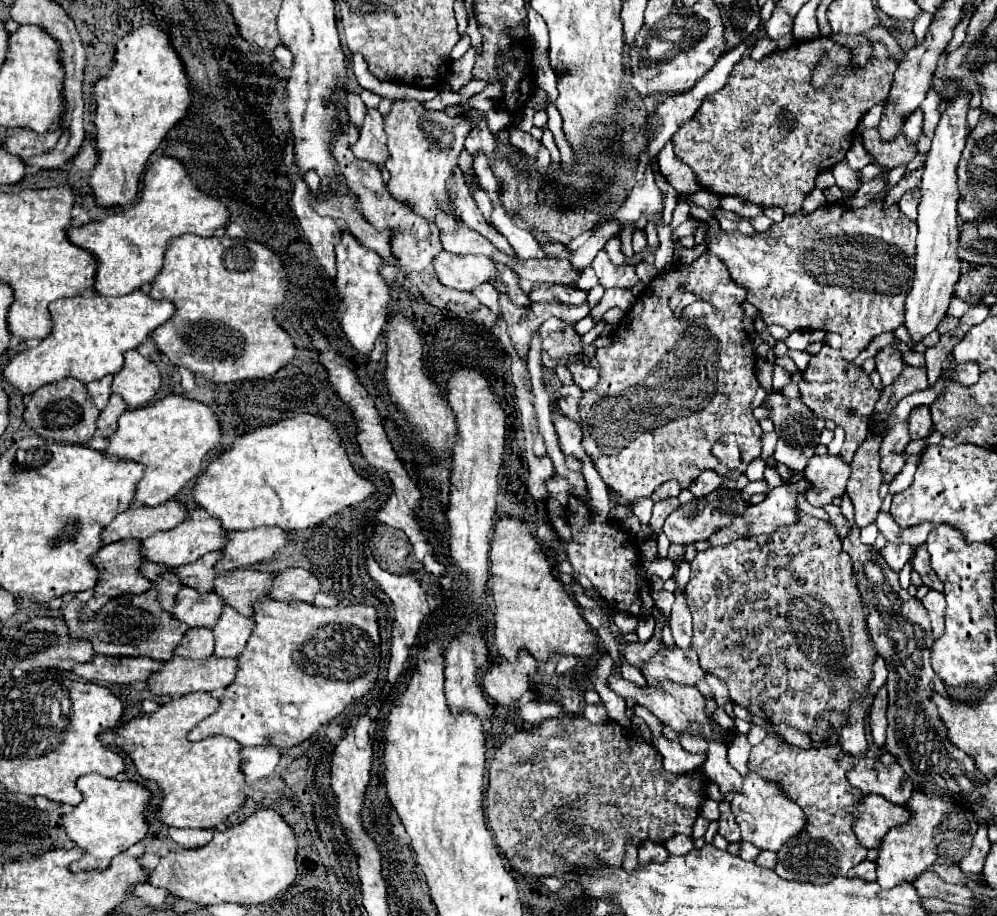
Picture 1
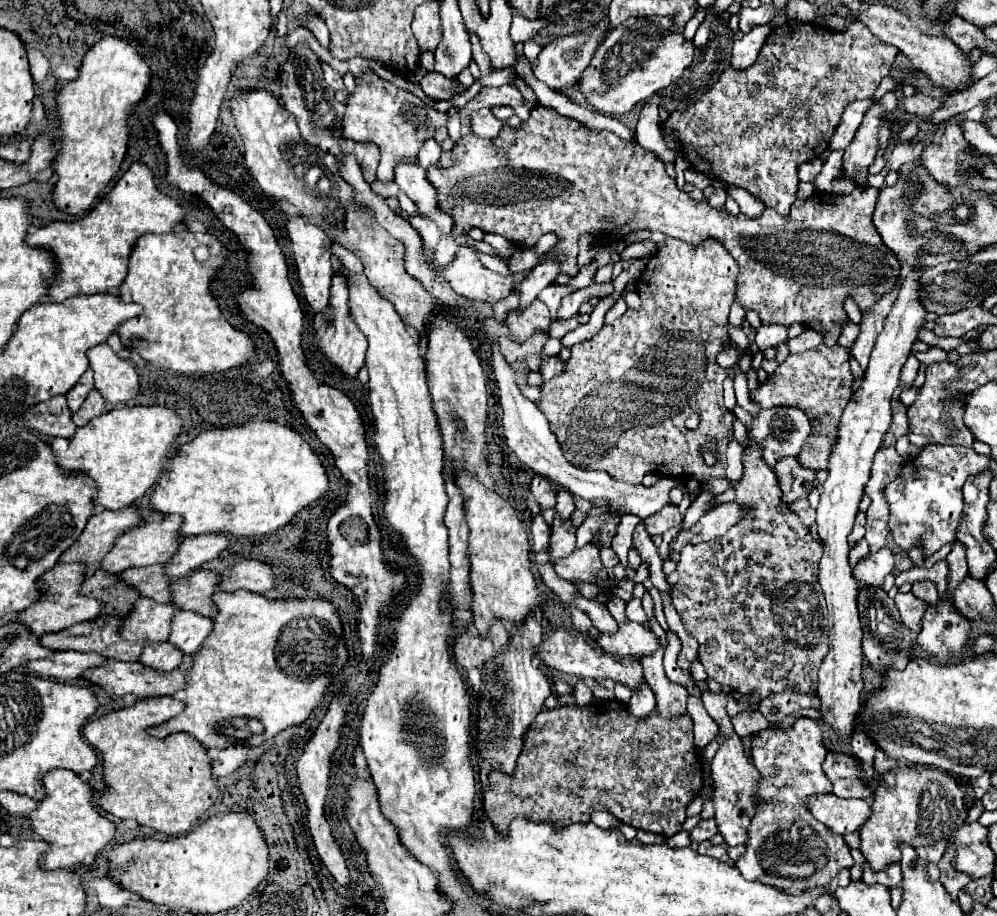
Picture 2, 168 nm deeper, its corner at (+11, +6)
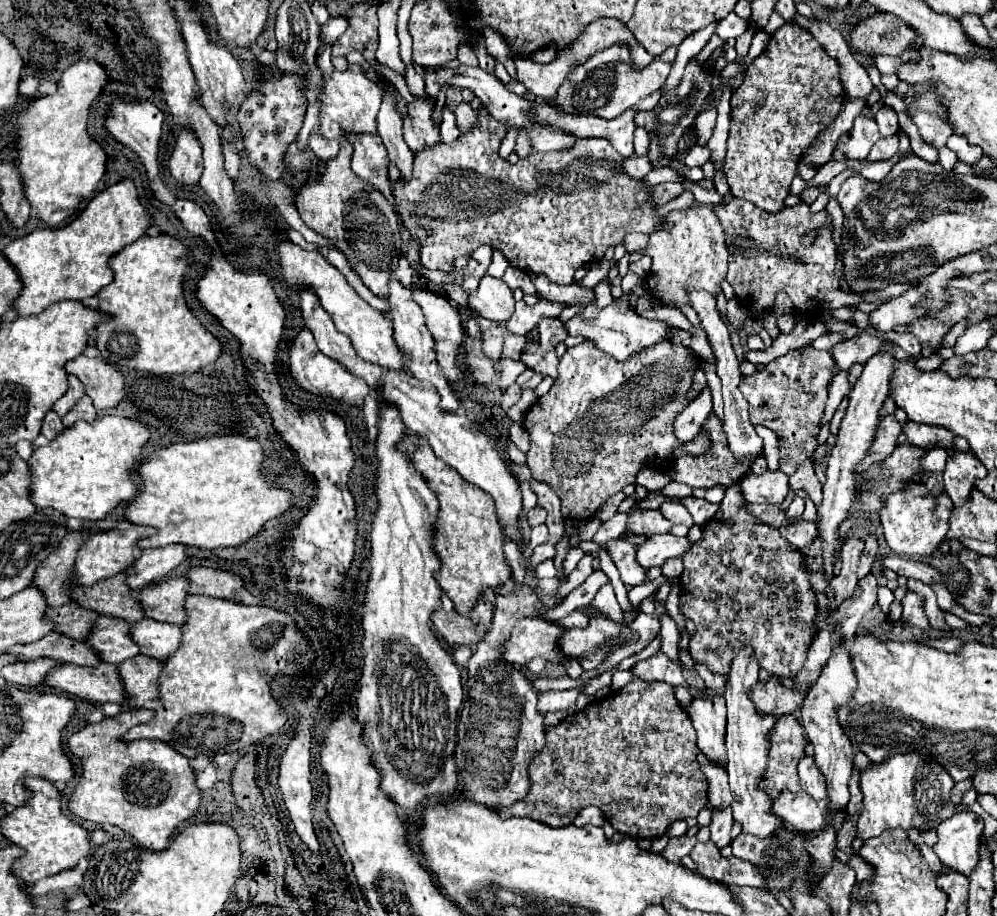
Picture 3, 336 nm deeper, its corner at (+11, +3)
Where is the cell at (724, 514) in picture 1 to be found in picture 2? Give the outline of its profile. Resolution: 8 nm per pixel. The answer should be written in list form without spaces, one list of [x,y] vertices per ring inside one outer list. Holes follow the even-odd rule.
[[[666,505],[662,511],[646,517],[644,525],[646,525],[646,531],[650,535],[662,535],[668,529],[672,529],[674,525],[678,525],[680,521],[682,521],[682,515],[680,515],[678,507],[676,505]]]

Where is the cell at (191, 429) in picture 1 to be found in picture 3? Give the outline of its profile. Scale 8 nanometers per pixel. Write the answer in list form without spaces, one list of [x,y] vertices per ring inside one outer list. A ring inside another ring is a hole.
[[[104,416],[94,422],[78,420],[72,428],[66,428],[54,438],[48,446],[40,446],[30,456],[28,464],[32,466],[32,500],[38,508],[54,508],[66,516],[82,518],[82,520],[100,520],[104,518],[112,508],[116,508],[124,500],[132,500],[140,486],[134,478],[136,458],[142,454],[142,446],[150,440],[152,432],[146,424],[140,424],[136,420],[124,418],[124,416]]]

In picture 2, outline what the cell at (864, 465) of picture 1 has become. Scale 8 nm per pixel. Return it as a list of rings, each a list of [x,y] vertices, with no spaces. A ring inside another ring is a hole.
[[[858,513],[858,517],[856,517],[856,521],[854,521],[854,529],[852,529],[852,533],[850,533],[850,547],[854,547],[854,545],[858,545],[858,541],[864,537],[864,533],[866,533],[866,515],[864,513]]]

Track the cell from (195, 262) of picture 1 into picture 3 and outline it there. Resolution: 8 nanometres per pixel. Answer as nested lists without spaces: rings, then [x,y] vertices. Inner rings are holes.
[[[166,234],[142,236],[134,244],[122,248],[110,260],[110,268],[114,270],[114,282],[98,292],[98,298],[100,298],[98,310],[112,314],[114,320],[102,322],[96,328],[98,350],[110,364],[146,370],[152,374],[188,374],[188,372],[200,372],[204,366],[214,364],[222,356],[224,352],[222,342],[212,332],[208,332],[198,322],[194,312],[186,306],[184,274],[190,270],[190,266],[192,266],[190,250],[174,236],[166,236]]]

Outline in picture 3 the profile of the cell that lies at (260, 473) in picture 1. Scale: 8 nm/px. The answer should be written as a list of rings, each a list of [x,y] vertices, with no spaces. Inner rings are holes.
[[[240,434],[172,444],[146,458],[138,468],[144,486],[128,506],[126,518],[134,524],[156,526],[158,534],[142,540],[140,548],[188,544],[214,550],[240,546],[256,536],[268,520],[294,504],[294,494],[278,488],[272,476],[264,474],[264,460],[262,444]],[[174,512],[182,514],[182,522],[172,524],[168,520]]]

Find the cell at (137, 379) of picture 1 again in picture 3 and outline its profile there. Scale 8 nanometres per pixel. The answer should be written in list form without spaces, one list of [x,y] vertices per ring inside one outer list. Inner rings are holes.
[[[78,356],[66,364],[66,370],[84,382],[86,394],[100,410],[114,408],[126,394],[124,376],[102,358]]]

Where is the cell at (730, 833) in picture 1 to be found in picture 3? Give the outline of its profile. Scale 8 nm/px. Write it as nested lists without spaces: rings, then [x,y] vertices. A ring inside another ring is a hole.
[[[680,836],[680,838],[670,838],[668,846],[662,850],[666,860],[682,860],[684,856],[688,856],[688,852],[692,852],[694,844],[696,844],[696,836]]]

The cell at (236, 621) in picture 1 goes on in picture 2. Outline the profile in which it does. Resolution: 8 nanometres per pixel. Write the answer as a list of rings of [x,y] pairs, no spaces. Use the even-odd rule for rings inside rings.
[[[174,613],[168,643],[178,647],[184,655],[192,655],[202,647],[206,633],[210,633],[208,617],[198,617],[198,613]]]

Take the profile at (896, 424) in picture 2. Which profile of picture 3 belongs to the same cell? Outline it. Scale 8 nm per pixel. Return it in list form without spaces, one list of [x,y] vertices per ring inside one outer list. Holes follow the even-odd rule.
[[[890,414],[886,418],[882,418],[880,422],[880,428],[878,428],[878,438],[874,442],[874,448],[868,452],[868,456],[862,460],[858,472],[870,468],[874,462],[880,462],[880,460],[886,460],[894,448],[898,446],[900,442],[900,434],[902,434],[902,424]]]

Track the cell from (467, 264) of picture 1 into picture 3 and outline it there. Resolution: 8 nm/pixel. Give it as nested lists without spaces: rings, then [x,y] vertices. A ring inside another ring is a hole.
[[[482,276],[476,290],[468,294],[468,306],[482,318],[502,322],[514,314],[514,296],[510,286],[502,278]]]

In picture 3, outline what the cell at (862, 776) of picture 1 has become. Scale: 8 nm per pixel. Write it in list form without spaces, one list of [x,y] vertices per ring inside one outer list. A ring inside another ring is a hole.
[[[802,758],[798,764],[798,774],[802,788],[816,800],[826,800],[826,780],[822,780],[822,772],[814,764],[814,758]]]

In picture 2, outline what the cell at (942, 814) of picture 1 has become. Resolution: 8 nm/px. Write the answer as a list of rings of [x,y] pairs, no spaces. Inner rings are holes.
[[[898,765],[892,771],[884,773],[882,781],[874,789],[872,813],[868,821],[860,827],[860,851],[870,867],[874,871],[880,871],[886,865],[898,861],[898,841],[906,841],[906,845],[912,847],[932,845],[942,839],[948,841],[950,829],[958,829],[958,825],[966,821],[966,815],[968,811],[964,803],[964,793],[950,773],[928,765]]]

